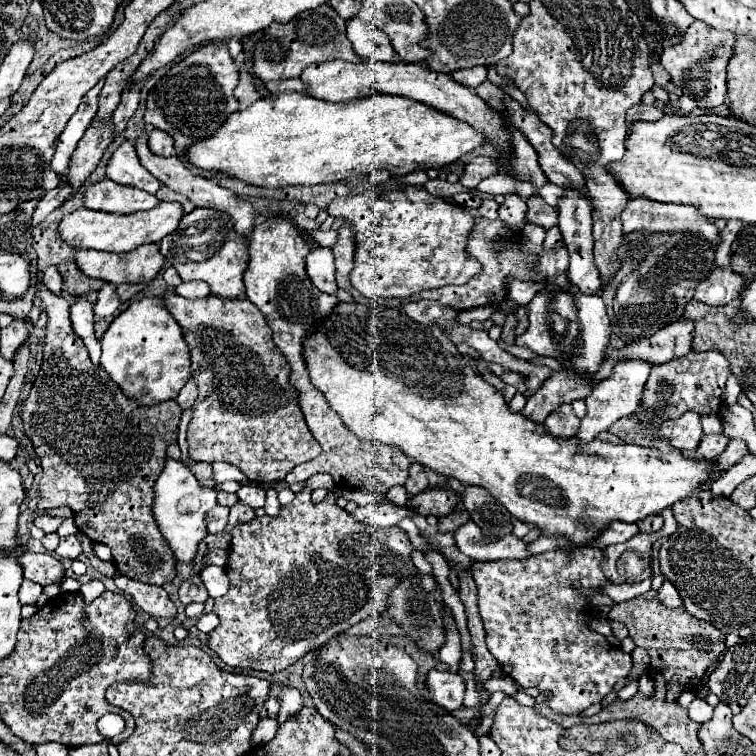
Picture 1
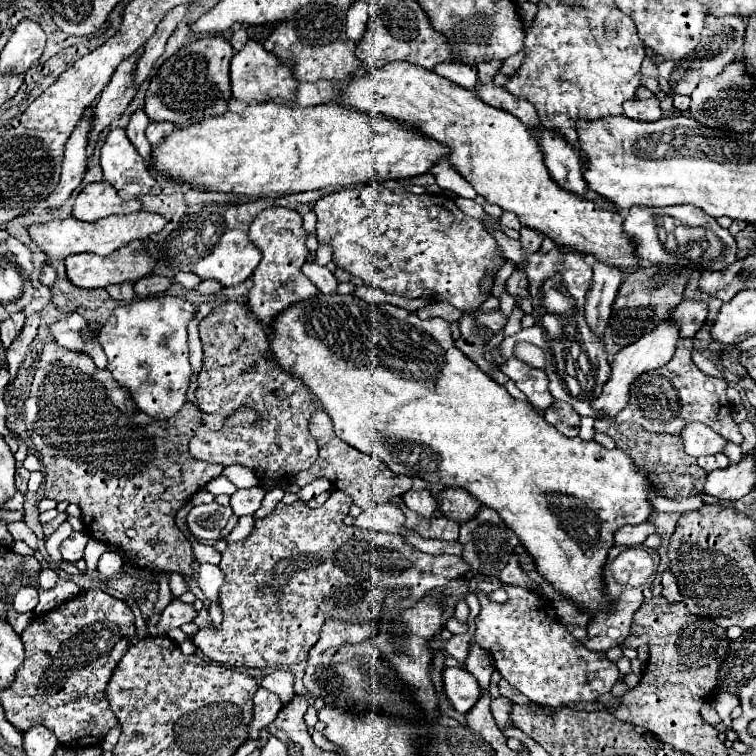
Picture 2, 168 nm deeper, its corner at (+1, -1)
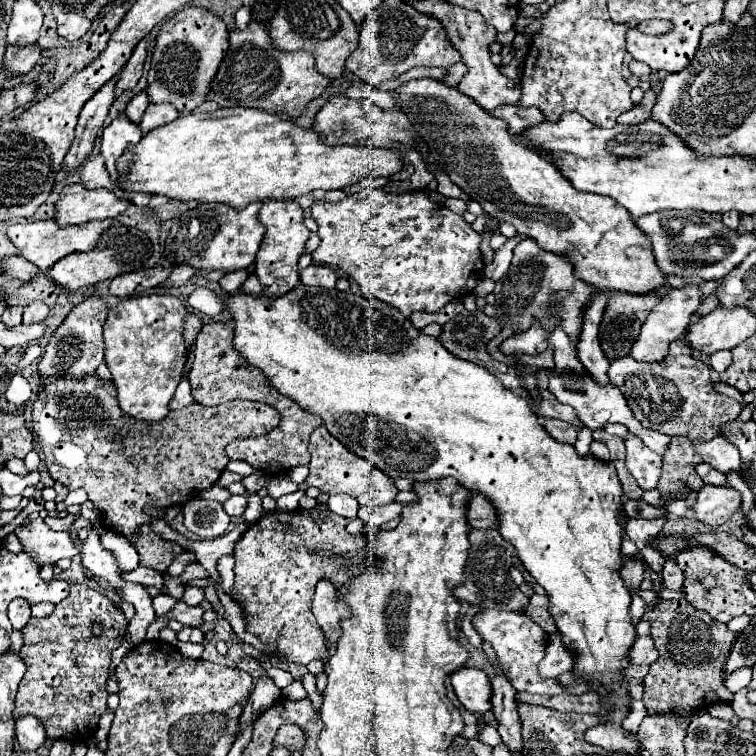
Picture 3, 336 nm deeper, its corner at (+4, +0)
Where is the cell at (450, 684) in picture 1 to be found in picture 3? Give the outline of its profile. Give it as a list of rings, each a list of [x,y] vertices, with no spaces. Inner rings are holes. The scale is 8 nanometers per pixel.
[[[463,666],[451,674],[451,686],[469,712],[483,714],[491,710],[491,684],[483,670]]]

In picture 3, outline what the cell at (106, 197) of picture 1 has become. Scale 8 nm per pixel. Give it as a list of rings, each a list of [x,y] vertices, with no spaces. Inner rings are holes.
[[[83,184],[65,186],[57,202],[55,220],[59,226],[85,224],[91,220],[105,220],[123,214],[129,208],[129,200],[117,198],[107,188],[87,190]]]

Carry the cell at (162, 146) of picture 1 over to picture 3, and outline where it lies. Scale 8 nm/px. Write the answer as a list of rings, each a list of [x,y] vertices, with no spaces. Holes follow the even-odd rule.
[[[149,104],[147,112],[143,114],[143,120],[139,122],[139,128],[143,130],[143,134],[147,134],[153,128],[173,122],[175,118],[179,118],[179,112],[171,108],[171,104]]]

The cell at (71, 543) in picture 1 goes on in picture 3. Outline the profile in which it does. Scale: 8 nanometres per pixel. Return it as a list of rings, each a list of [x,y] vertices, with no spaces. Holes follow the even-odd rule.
[[[41,518],[17,528],[17,538],[25,552],[35,554],[39,566],[55,564],[61,558],[73,558],[79,554],[69,532],[55,532]]]

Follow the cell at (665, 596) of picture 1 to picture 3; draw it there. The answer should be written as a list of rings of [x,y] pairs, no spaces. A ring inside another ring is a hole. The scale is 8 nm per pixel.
[[[671,558],[663,566],[663,586],[669,590],[681,590],[681,586],[683,586],[683,572]]]

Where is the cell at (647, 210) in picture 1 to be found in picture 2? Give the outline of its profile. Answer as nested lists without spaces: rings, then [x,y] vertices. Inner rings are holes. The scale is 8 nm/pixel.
[[[676,205],[676,207],[634,207],[624,219],[626,233],[632,235],[638,255],[652,265],[668,263],[682,265],[700,271],[718,271],[736,261],[736,241],[722,229],[714,217],[702,213],[694,205]]]

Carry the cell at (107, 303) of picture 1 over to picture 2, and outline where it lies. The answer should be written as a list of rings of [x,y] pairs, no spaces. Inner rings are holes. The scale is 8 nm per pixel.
[[[124,281],[124,283],[116,283],[116,285],[108,285],[106,291],[110,293],[112,299],[116,301],[132,301],[136,299],[136,293],[134,293],[134,283],[132,281]]]

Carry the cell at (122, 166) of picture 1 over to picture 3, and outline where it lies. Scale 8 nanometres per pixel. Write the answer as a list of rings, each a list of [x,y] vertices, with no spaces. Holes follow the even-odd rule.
[[[119,116],[117,120],[113,120],[105,130],[103,130],[103,136],[101,136],[101,156],[105,160],[105,168],[109,170],[111,174],[111,182],[115,186],[115,194],[119,198],[125,198],[137,206],[145,206],[149,204],[149,198],[151,194],[133,194],[133,192],[127,192],[121,188],[121,174],[117,170],[117,160],[119,156],[123,156],[125,148],[127,146],[135,146],[139,140],[141,140],[141,128],[137,124],[131,124],[127,120],[127,116]]]

